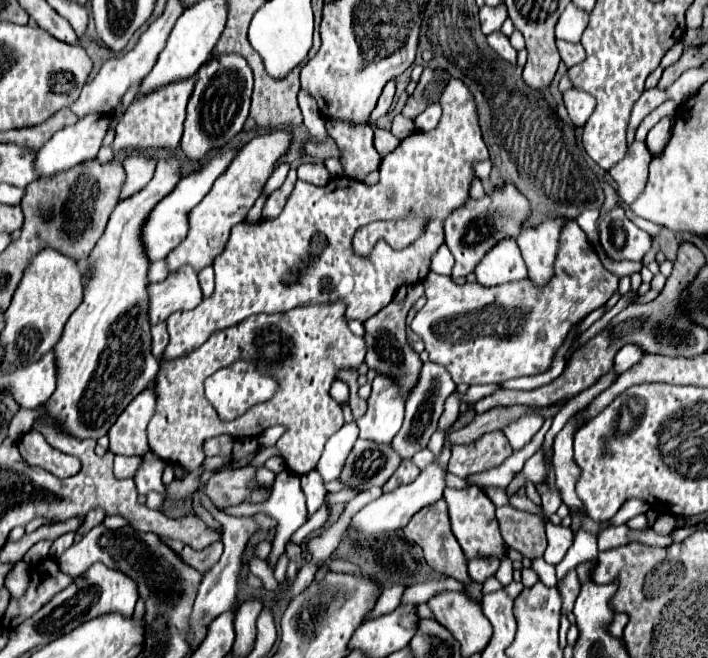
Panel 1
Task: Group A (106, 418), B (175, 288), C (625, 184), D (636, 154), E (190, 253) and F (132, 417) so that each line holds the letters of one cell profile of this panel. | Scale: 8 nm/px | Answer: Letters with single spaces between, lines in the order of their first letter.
A
B
C D
E
F

